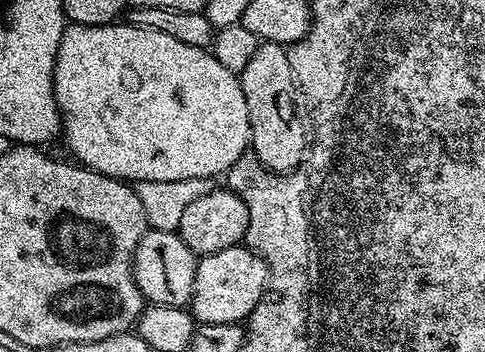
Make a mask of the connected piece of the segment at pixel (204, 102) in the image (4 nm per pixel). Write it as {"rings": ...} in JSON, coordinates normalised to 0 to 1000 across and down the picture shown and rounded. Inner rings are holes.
{"rings":[[[239,60],[216,71],[146,65],[132,74],[126,128],[118,139],[109,230],[113,233],[113,284],[122,301],[128,403],[138,403],[140,423],[157,440],[153,449],[169,472],[235,509],[278,523],[295,514],[381,514],[384,506],[458,500],[503,440],[518,403],[513,310],[505,298],[505,264],[493,239],[491,210],[464,196],[464,185],[456,185],[456,173],[447,173],[433,142],[379,128],[375,116],[348,105],[348,94],[324,94],[324,82],[282,82],[260,60]]]}

